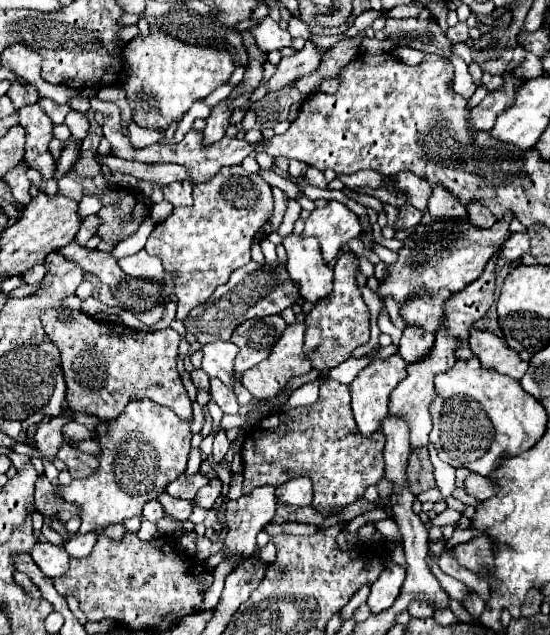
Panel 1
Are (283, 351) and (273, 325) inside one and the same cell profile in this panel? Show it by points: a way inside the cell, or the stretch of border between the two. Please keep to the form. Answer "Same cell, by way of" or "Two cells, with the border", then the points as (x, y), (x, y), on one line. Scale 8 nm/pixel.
Two cells, with the border (253, 399), (253, 396), (242, 384), (242, 374), (268, 358), (276, 342), (282, 337), (282, 332), (284, 332), (287, 325)

